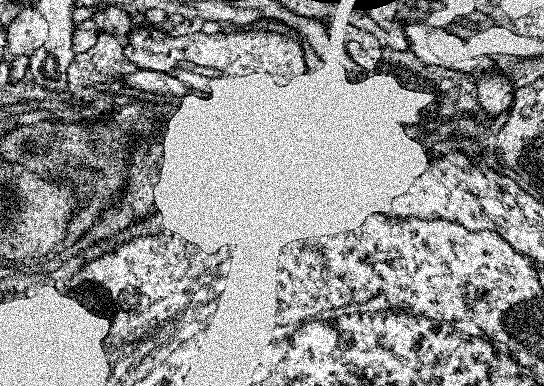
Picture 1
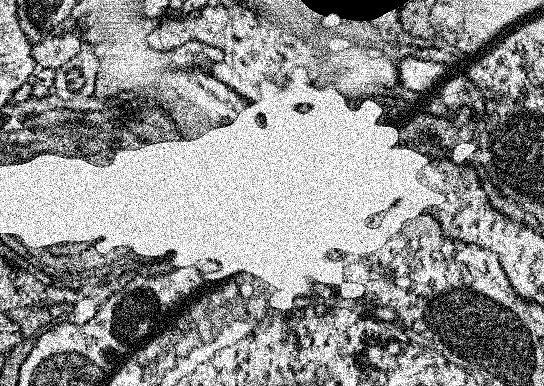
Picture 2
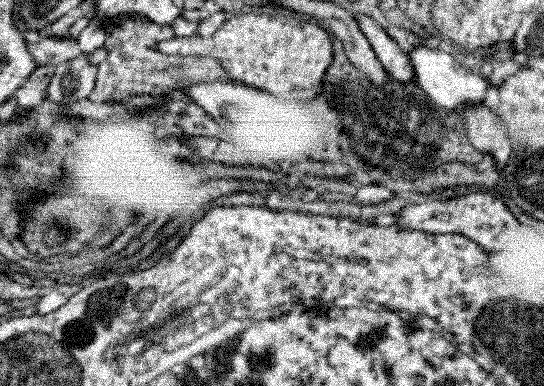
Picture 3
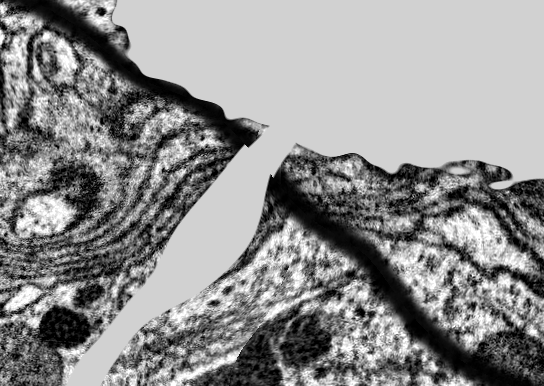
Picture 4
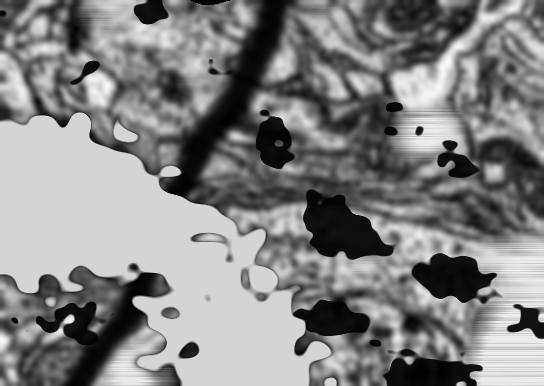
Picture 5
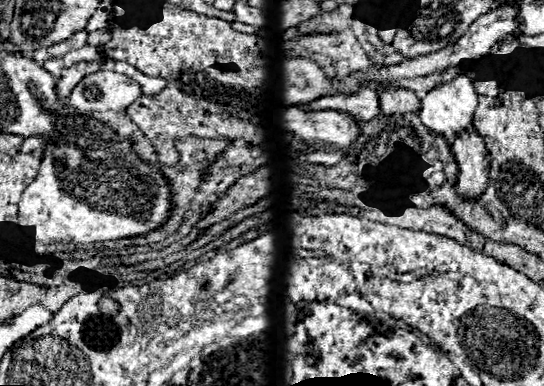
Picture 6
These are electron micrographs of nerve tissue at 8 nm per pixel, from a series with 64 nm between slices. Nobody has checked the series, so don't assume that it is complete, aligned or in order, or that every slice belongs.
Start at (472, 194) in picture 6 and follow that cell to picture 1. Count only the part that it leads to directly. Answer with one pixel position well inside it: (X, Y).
(495, 93)

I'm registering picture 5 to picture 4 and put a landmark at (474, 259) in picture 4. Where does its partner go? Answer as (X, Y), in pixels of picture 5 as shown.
(469, 238)

